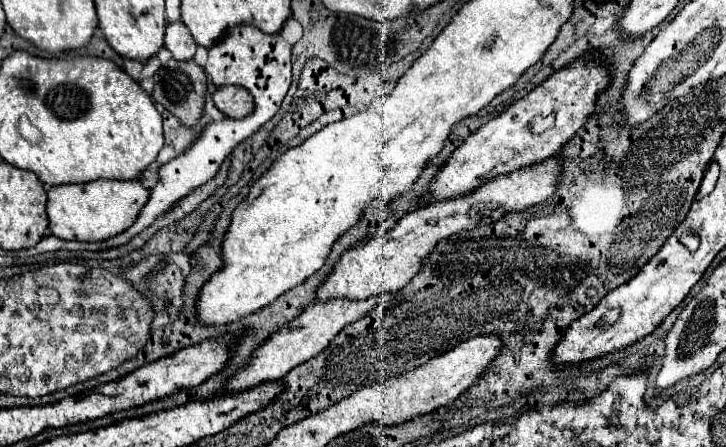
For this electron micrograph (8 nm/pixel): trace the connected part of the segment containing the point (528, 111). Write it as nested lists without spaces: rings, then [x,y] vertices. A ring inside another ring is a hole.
[[[588,56],[552,74],[548,80],[538,84],[528,96],[510,104],[494,120],[486,122],[474,134],[470,134],[450,154],[446,164],[432,178],[432,182],[428,184],[428,192],[424,192],[424,196],[420,198],[422,204],[428,206],[444,200],[462,198],[498,176],[510,174],[524,166],[538,164],[544,158],[556,154],[562,148],[562,144],[566,144],[572,138],[572,134],[594,112],[596,96],[606,88],[608,80],[610,80],[608,70],[598,60],[592,60]],[[550,114],[556,114],[556,124],[542,134],[532,134],[530,130],[532,120],[536,116],[550,116]]]

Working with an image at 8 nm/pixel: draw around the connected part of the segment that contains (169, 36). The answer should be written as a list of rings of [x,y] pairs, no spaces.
[[[168,22],[164,46],[172,52],[176,60],[190,60],[196,52],[196,42],[192,40],[192,34],[188,34],[188,28],[178,22]]]

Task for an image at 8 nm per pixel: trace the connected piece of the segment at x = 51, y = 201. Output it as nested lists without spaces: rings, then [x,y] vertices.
[[[94,180],[86,184],[52,186],[46,202],[48,228],[62,240],[100,242],[126,230],[136,220],[136,214],[142,210],[146,200],[148,190],[138,180]]]

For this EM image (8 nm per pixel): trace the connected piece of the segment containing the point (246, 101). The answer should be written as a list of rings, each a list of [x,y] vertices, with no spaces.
[[[218,86],[214,92],[212,92],[212,100],[214,100],[214,106],[230,116],[230,118],[244,118],[252,112],[252,94],[240,86]]]

